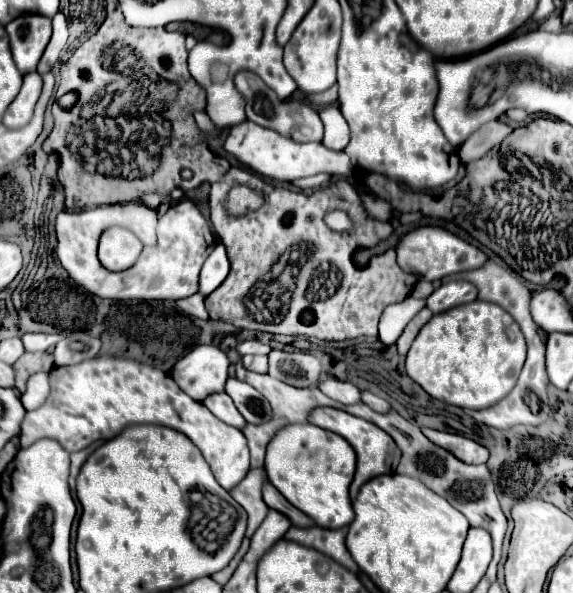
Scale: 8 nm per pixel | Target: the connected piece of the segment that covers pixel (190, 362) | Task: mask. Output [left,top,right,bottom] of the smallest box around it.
[170,346,228,402]

